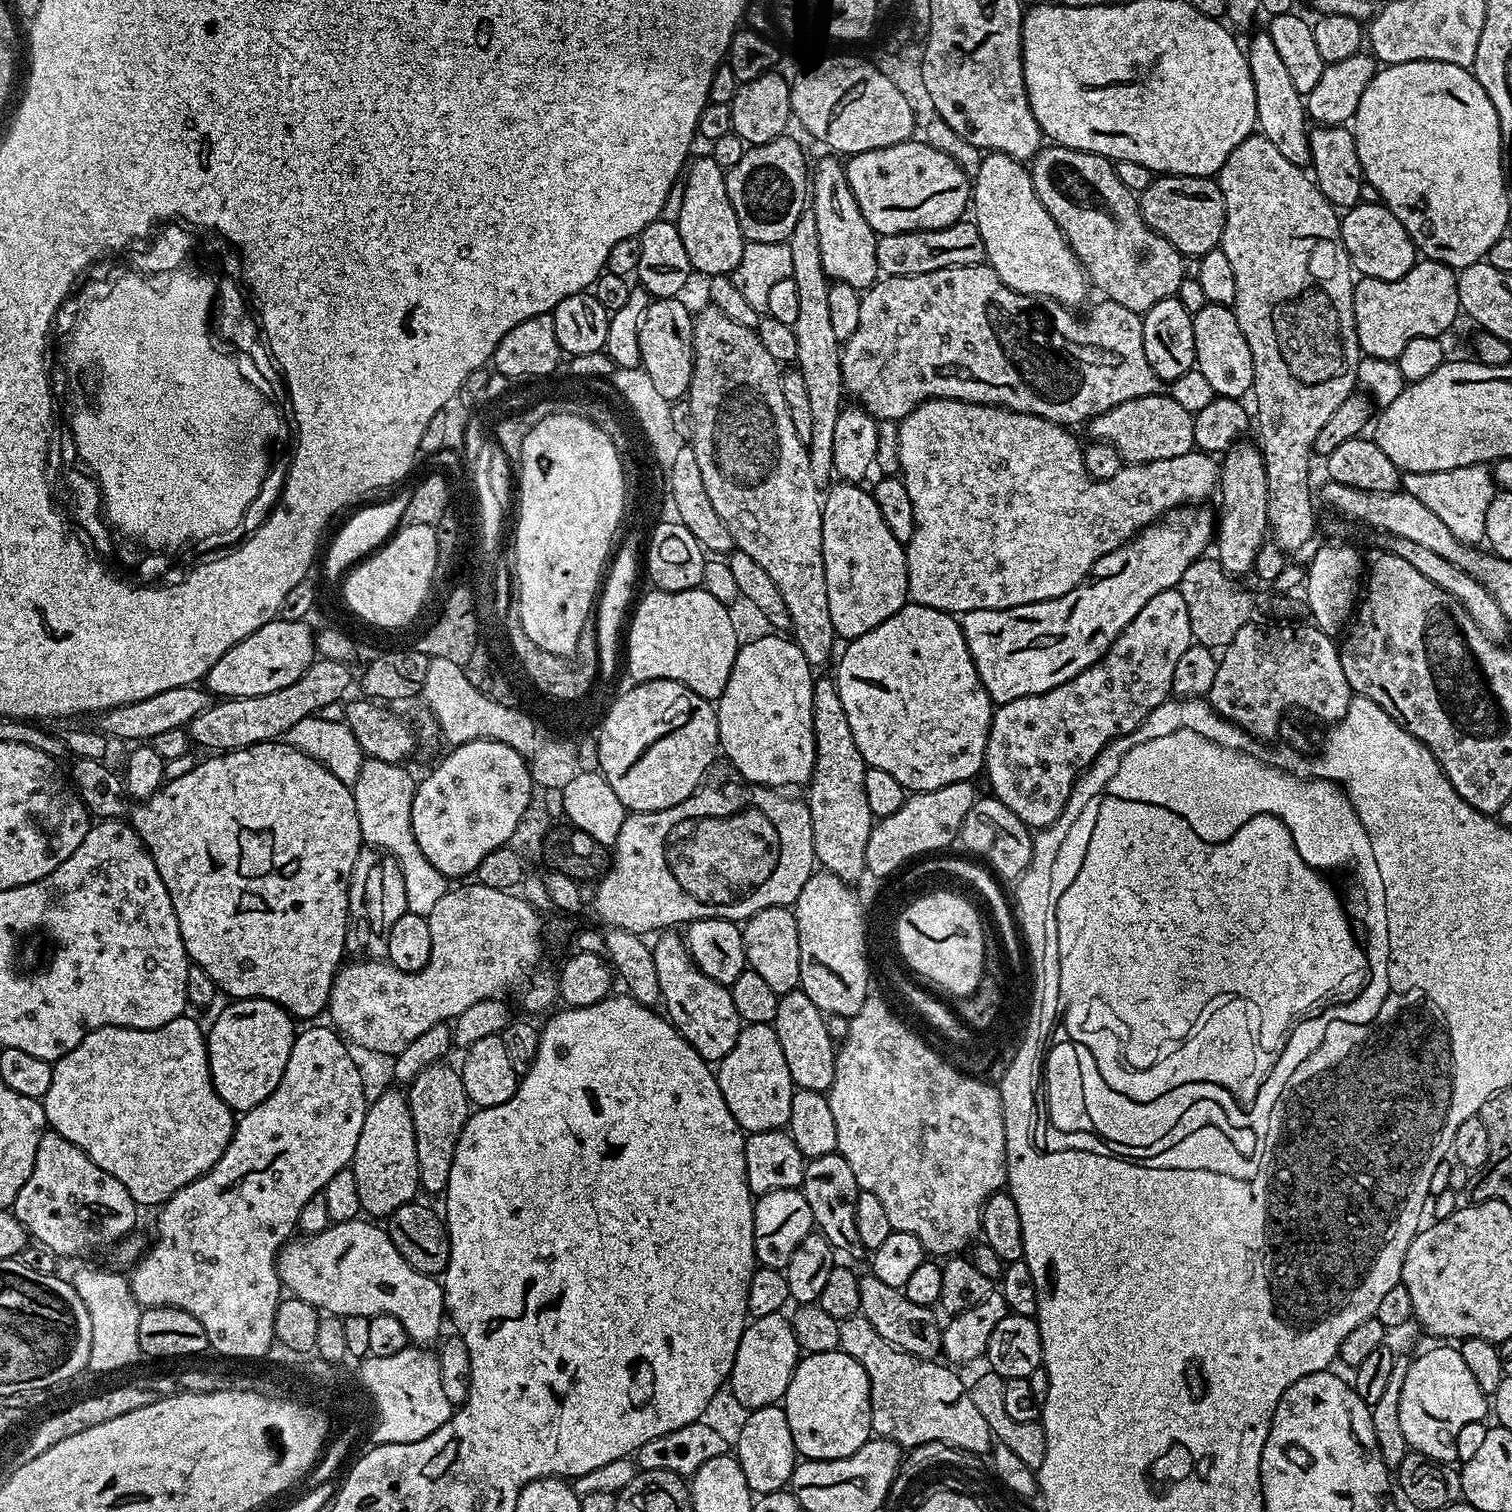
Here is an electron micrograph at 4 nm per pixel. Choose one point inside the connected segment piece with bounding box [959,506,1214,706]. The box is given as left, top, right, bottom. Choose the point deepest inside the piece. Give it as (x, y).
(1025, 650)

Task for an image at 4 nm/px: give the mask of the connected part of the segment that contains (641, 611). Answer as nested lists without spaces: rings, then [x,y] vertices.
[[[703,586],[677,592],[648,590],[648,593],[635,605],[630,616],[628,630],[628,672],[636,682],[646,680],[673,680],[685,684],[694,694],[713,702],[719,701],[726,690],[730,670],[734,666],[738,639],[736,624],[732,621],[729,605],[718,602]]]

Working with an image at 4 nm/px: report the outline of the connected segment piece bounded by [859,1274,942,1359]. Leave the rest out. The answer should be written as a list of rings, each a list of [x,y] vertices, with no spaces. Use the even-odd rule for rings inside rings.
[[[871,1274],[860,1276],[859,1313],[867,1318],[874,1330],[896,1348],[920,1359],[935,1359],[941,1353],[941,1325],[937,1324],[931,1307],[918,1306],[906,1298],[901,1289],[886,1285]]]

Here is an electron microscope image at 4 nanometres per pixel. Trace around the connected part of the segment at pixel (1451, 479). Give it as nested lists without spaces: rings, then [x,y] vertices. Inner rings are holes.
[[[1483,464],[1448,471],[1408,472],[1401,477],[1401,487],[1425,503],[1459,541],[1473,546],[1484,539],[1486,510],[1496,493],[1491,471]]]

